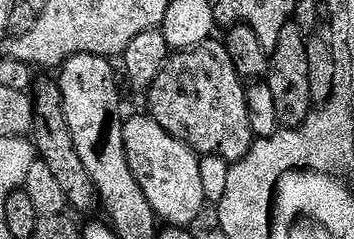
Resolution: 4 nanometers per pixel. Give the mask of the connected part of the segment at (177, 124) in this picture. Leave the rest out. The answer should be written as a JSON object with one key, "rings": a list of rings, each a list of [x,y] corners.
{"rings":[[[212,38],[193,49],[170,53],[147,92],[147,113],[156,120],[159,128],[192,147],[194,154],[221,158],[232,164],[243,160],[255,141],[248,116],[246,89],[239,72],[235,72],[235,64],[231,64],[231,56],[227,56],[224,43]]]}

